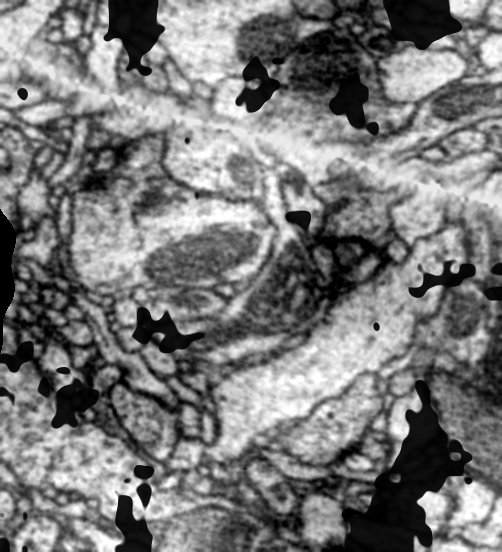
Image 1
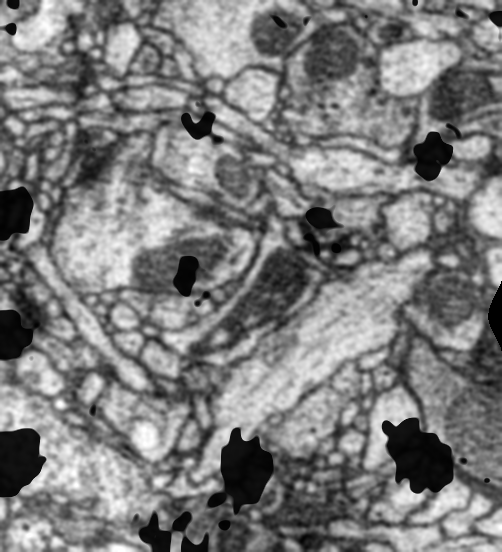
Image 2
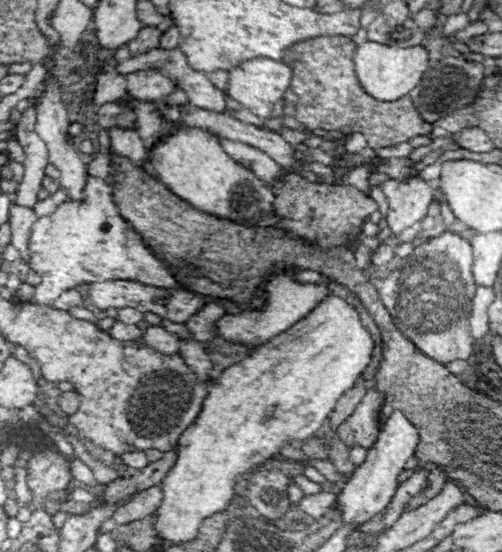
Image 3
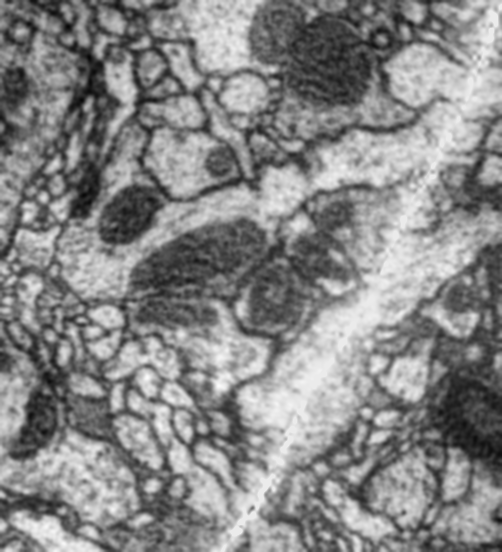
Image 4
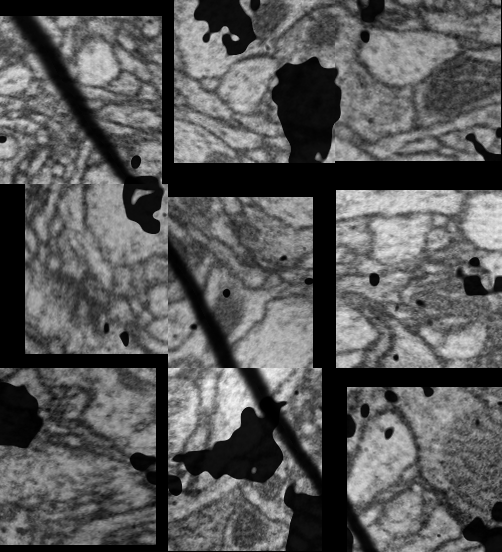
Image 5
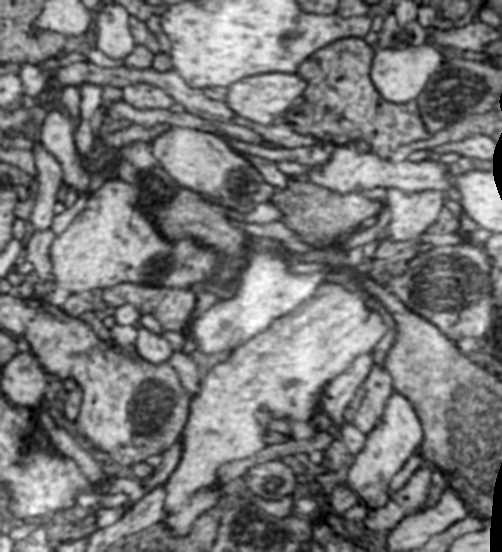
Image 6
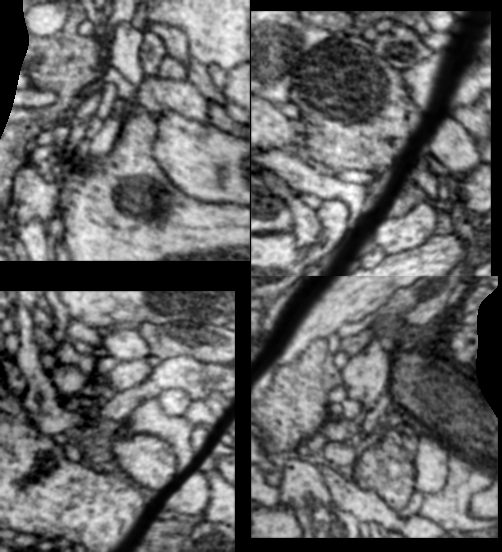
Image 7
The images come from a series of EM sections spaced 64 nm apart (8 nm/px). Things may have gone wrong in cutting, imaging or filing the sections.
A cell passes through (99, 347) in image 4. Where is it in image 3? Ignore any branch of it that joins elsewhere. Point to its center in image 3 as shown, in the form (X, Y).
(122, 332)

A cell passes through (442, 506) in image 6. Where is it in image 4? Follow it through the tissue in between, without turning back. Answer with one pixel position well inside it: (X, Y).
(454, 480)

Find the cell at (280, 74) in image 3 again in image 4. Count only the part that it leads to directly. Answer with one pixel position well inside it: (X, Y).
(244, 94)

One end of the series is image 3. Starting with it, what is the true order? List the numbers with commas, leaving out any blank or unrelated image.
3, 6, 5, 2, 1, 7, 4

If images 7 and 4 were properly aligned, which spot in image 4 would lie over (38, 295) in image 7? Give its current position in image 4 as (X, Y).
(41, 283)

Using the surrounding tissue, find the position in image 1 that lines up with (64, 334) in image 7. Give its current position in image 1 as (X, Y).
(78, 300)

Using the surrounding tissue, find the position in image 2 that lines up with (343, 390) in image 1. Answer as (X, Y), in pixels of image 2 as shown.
(327, 374)

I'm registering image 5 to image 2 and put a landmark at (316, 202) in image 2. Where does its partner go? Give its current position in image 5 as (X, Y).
(269, 229)

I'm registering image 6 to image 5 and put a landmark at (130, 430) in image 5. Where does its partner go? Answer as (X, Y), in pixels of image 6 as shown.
(123, 429)

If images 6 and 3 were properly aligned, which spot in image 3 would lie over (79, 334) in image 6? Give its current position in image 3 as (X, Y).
(76, 334)

